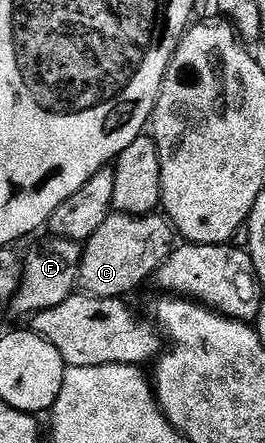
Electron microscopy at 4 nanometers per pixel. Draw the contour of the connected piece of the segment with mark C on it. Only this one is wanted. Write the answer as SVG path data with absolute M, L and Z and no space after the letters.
M116 212L103 220L103 225L96 230L95 236L91 236L83 244L81 251L81 267L79 268L79 286L84 293L96 298L119 298L124 299L125 294L137 290L145 281L152 279L157 270L171 256L175 249L175 231L172 222L165 217L164 213L154 212L151 214L118 214Z

